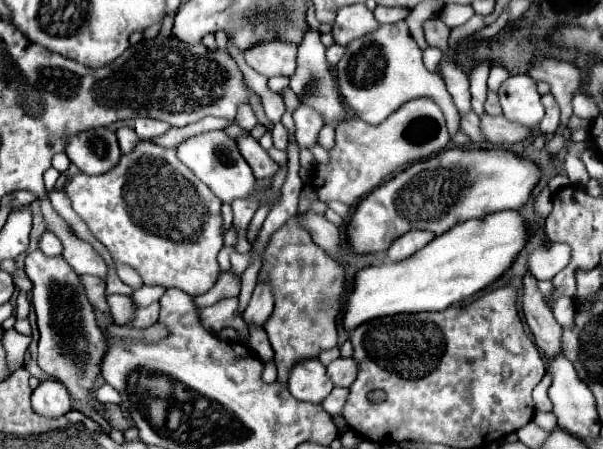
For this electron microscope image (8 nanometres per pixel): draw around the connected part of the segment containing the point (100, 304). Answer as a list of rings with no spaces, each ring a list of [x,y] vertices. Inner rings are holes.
[[[81,275],[79,279],[81,279],[81,285],[83,285],[91,305],[95,305],[101,311],[109,311],[107,301],[105,301],[105,281],[99,281],[93,275]]]

